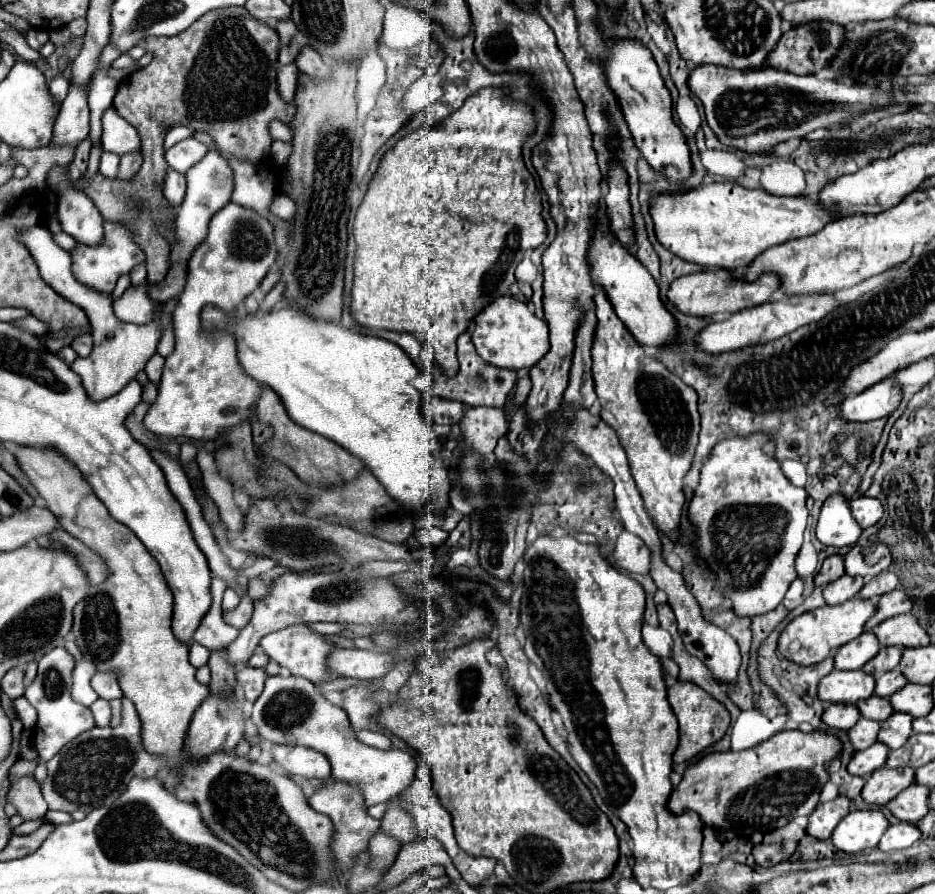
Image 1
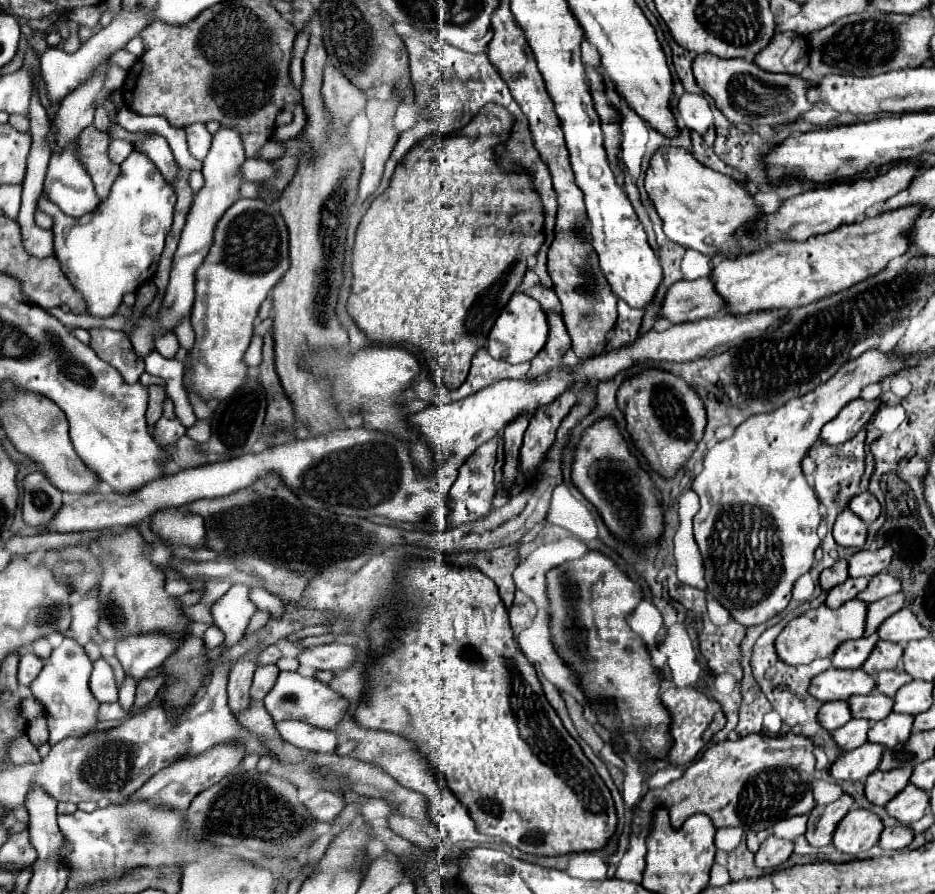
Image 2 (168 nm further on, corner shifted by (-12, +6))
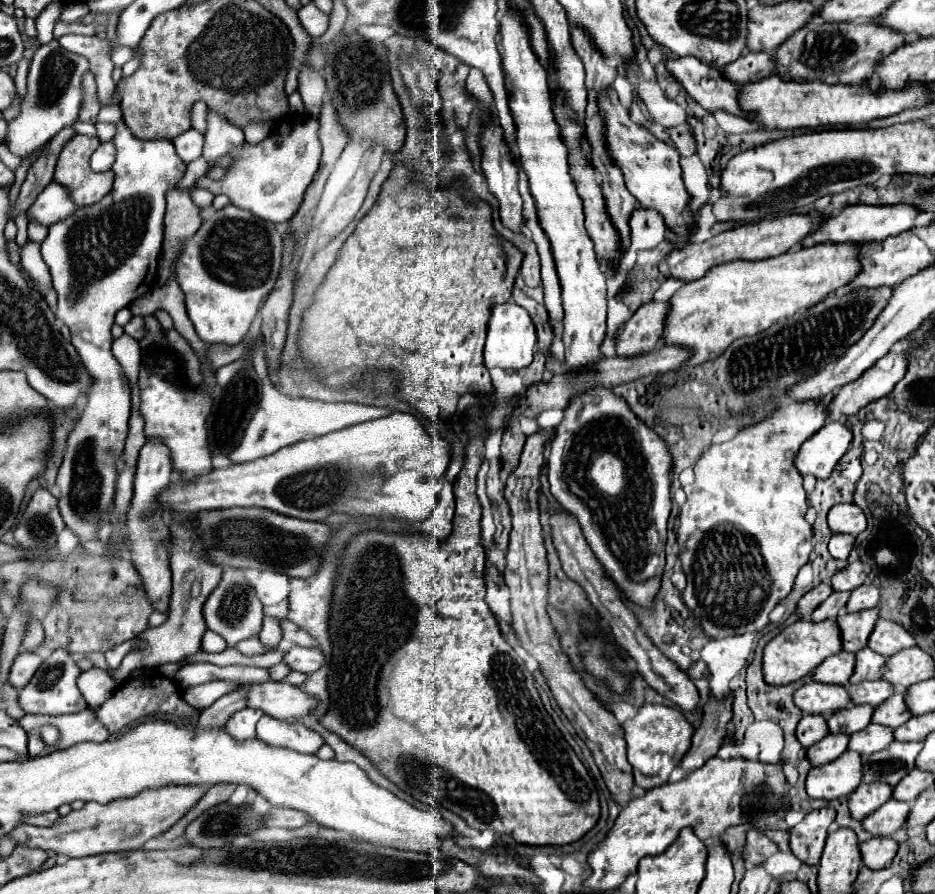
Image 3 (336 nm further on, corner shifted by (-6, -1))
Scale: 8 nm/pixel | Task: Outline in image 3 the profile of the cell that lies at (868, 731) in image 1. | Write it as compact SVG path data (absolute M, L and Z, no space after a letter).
M826 735L822 741L818 741L816 745L808 747L808 759L814 767L830 763L834 759L838 759L846 749L848 749L848 735Z

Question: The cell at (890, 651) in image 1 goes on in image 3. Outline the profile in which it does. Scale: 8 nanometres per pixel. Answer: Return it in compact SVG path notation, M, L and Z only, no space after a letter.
M864 647L862 651L856 653L856 667L854 667L854 675L850 677L850 683L860 683L866 679L882 679L884 663L886 663L884 655Z

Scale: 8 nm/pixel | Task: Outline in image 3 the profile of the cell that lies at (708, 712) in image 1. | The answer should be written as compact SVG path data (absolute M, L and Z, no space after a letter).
M642 705L636 717L628 719L622 727L626 733L628 761L634 769L636 785L640 785L642 789L652 789L668 783L672 769L678 767L688 753L694 735L694 727L688 723L682 711L664 705Z

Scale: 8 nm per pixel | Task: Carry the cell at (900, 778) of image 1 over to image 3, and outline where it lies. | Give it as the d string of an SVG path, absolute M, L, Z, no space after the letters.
M860 783L856 791L848 797L850 813L854 819L866 819L878 807L882 807L892 797L892 787L888 783Z

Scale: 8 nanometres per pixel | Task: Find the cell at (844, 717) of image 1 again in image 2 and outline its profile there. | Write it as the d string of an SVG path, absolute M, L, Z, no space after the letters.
M826 702L818 710L818 724L828 732L844 726L848 720L852 720L852 716L846 702Z

